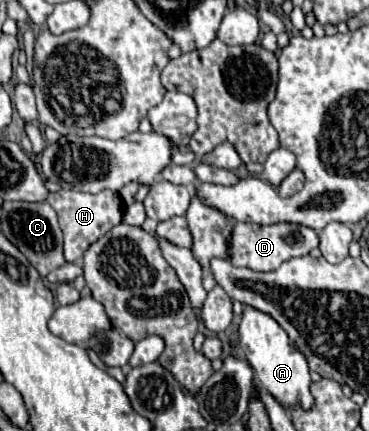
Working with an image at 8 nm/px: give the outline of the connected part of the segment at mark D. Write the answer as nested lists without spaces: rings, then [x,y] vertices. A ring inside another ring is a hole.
[[[236,222],[228,238],[228,258],[234,266],[244,266],[256,272],[272,272],[290,258],[310,254],[310,250],[314,250],[316,246],[318,246],[318,234],[308,226],[300,226],[292,222],[278,222],[268,226]]]

